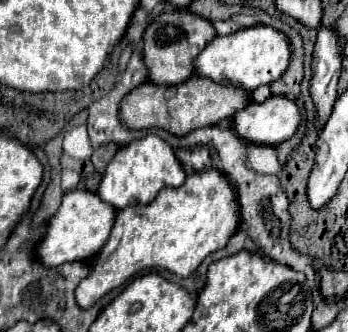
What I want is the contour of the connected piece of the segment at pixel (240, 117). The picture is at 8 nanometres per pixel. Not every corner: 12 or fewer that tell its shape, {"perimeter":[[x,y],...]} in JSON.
{"perimeter":[[271,96],[237,112],[245,142],[275,146],[293,136],[301,110]]}

